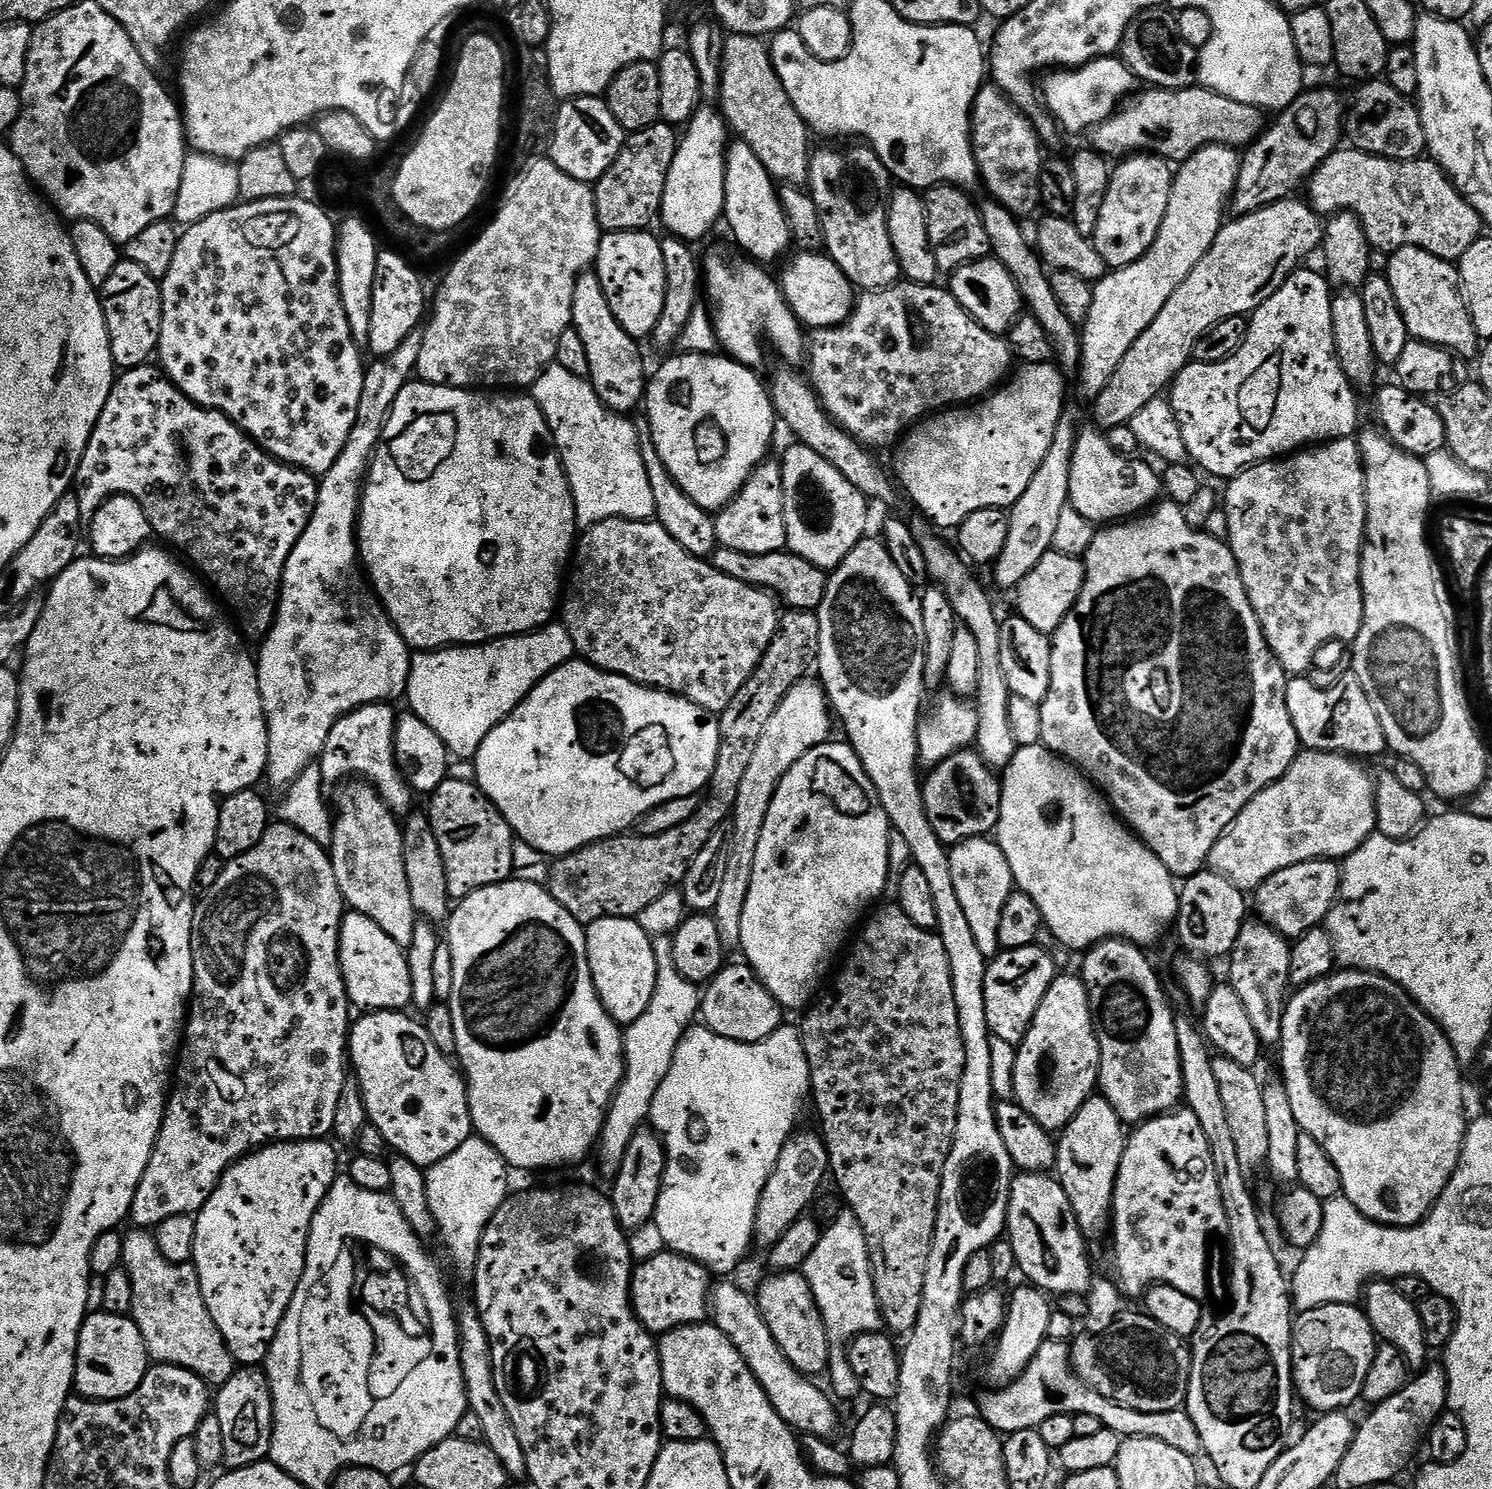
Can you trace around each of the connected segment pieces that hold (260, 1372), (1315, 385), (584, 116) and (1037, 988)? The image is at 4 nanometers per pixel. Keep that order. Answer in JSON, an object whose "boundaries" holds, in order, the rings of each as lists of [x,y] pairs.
{"boundaries":[[[[240,1366],[224,1384],[214,1392],[214,1414],[222,1426],[222,1446],[224,1447],[224,1464],[229,1469],[245,1468],[269,1459],[272,1450],[272,1422],[276,1418],[276,1407],[272,1405],[272,1387],[268,1381],[267,1371],[260,1366]]],[[[1301,266],[1291,272],[1282,282],[1282,286],[1262,306],[1258,306],[1255,312],[1251,313],[1248,320],[1248,333],[1242,342],[1242,346],[1230,358],[1226,358],[1217,364],[1197,364],[1190,362],[1182,371],[1176,375],[1170,385],[1170,401],[1174,414],[1177,415],[1178,426],[1181,427],[1182,439],[1186,444],[1189,457],[1194,461],[1197,469],[1209,472],[1212,476],[1224,476],[1231,478],[1249,468],[1252,464],[1260,464],[1264,460],[1283,458],[1305,446],[1319,446],[1330,440],[1343,440],[1357,435],[1360,424],[1360,408],[1356,405],[1357,389],[1351,380],[1346,378],[1342,366],[1336,357],[1336,343],[1334,342],[1334,330],[1332,329],[1332,297],[1333,289],[1328,283],[1327,275],[1319,271],[1311,272],[1307,266]]],[[[573,96],[565,99],[557,107],[556,123],[552,125],[552,138],[550,141],[550,159],[556,163],[558,170],[566,170],[570,178],[578,178],[578,182],[583,184],[595,185],[597,180],[614,166],[618,154],[624,149],[626,133],[624,127],[610,114],[607,99],[600,96]]],[[[1036,944],[1001,951],[986,970],[984,993],[989,1032],[1002,1038],[1002,1042],[1020,1045],[1034,1022],[1034,1014],[1038,1014],[1038,1006],[1042,1006],[1042,998],[1046,998],[1046,990],[1050,990],[1057,975],[1051,954]]]]}

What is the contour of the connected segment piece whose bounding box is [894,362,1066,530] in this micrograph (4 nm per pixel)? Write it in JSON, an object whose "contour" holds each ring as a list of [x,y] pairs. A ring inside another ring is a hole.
{"contour":[[[1052,362],[1024,364],[1021,369],[1021,372],[1013,371],[1007,383],[995,389],[983,402],[967,410],[937,411],[919,421],[902,442],[895,445],[895,479],[902,485],[907,499],[909,496],[916,503],[917,510],[930,523],[956,530],[963,520],[974,514],[974,510],[1011,509],[1018,498],[1026,494],[1026,486],[1030,486],[1034,474],[1038,474],[1038,466],[1042,466],[1050,450],[1050,442],[1054,442],[1054,430],[1066,411],[1065,373]]]}

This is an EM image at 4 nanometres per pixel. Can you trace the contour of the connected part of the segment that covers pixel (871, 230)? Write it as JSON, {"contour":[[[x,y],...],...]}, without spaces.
{"contour":[[[856,142],[853,148],[820,148],[812,152],[807,191],[818,206],[824,230],[826,254],[846,274],[846,278],[857,289],[877,292],[879,288],[889,288],[901,279],[900,259],[896,257],[894,242],[890,238],[888,225],[888,202],[894,191],[892,175],[886,170],[882,158],[872,148]]]}

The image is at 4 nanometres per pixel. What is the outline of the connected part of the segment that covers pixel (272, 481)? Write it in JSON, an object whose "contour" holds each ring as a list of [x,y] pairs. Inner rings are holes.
{"contour":[[[147,363],[140,368],[129,368],[121,371],[117,375],[116,382],[110,390],[110,398],[106,398],[106,406],[90,434],[90,442],[86,442],[86,450],[82,454],[80,465],[76,471],[74,495],[78,498],[78,510],[85,522],[92,520],[98,509],[114,494],[134,498],[138,502],[138,506],[142,506],[153,533],[157,537],[161,536],[165,540],[165,542],[163,541],[165,545],[173,544],[173,546],[168,546],[175,549],[177,553],[179,553],[178,551],[185,552],[192,559],[193,565],[191,564],[191,567],[193,569],[196,567],[197,570],[195,569],[195,571],[201,577],[204,575],[205,578],[203,577],[203,579],[209,585],[211,585],[210,583],[213,584],[211,587],[215,589],[218,596],[218,591],[220,591],[221,597],[219,596],[219,599],[221,601],[224,599],[232,607],[233,613],[231,612],[231,615],[233,617],[236,615],[240,619],[241,625],[239,624],[239,627],[241,629],[244,627],[248,631],[249,637],[247,636],[247,639],[260,642],[263,641],[267,632],[272,629],[272,623],[276,621],[276,605],[280,598],[280,586],[284,583],[284,567],[298,542],[298,538],[302,538],[302,534],[314,514],[317,487],[317,477],[313,476],[311,472],[303,472],[300,468],[293,468],[292,465],[284,464],[282,461],[273,458],[273,456],[269,456],[230,417],[221,412],[215,412],[213,408],[198,406],[190,398],[186,398],[186,394],[179,392],[172,385],[171,380],[162,374],[159,367]]]}

